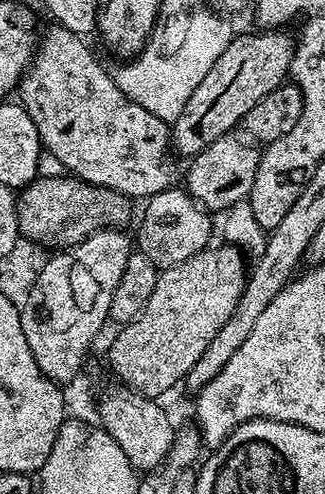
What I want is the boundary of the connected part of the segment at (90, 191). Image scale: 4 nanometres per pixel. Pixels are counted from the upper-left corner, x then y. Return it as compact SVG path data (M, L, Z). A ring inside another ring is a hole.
M37 176L19 190L16 199L20 232L25 238L40 245L67 247L77 245L99 229L127 226L132 217L133 198L119 193L117 189L107 189L101 185L91 185L78 177Z

